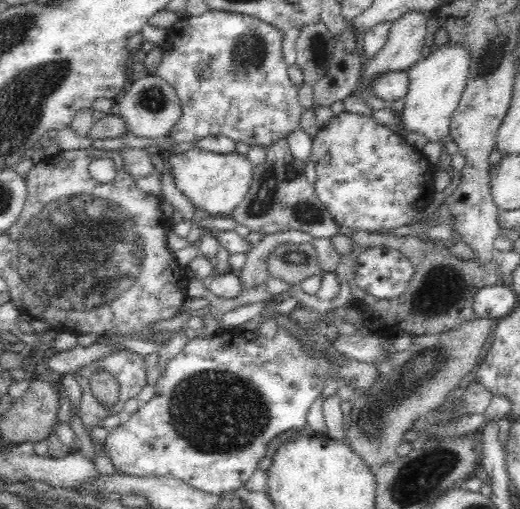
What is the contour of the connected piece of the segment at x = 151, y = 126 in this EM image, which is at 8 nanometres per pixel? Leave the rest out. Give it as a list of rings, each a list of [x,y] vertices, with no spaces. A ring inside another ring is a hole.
[[[156,73],[133,78],[131,87],[124,91],[123,97],[118,102],[119,113],[127,123],[128,133],[138,138],[149,140],[165,138],[181,117],[181,106],[175,88]]]

